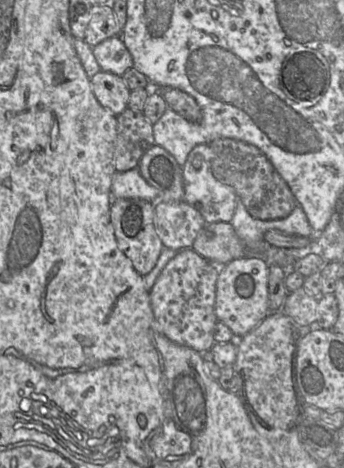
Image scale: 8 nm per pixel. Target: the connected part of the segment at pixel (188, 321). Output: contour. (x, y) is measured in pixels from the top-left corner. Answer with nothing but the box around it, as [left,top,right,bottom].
[150,248,219,352]

